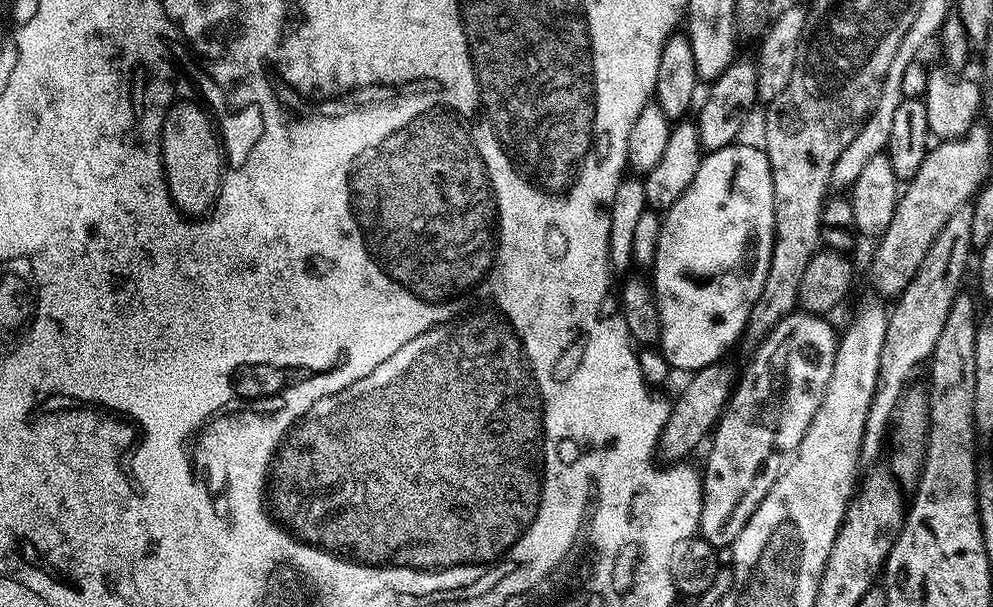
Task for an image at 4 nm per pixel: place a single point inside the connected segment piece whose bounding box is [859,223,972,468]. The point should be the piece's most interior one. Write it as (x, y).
(914, 325)

